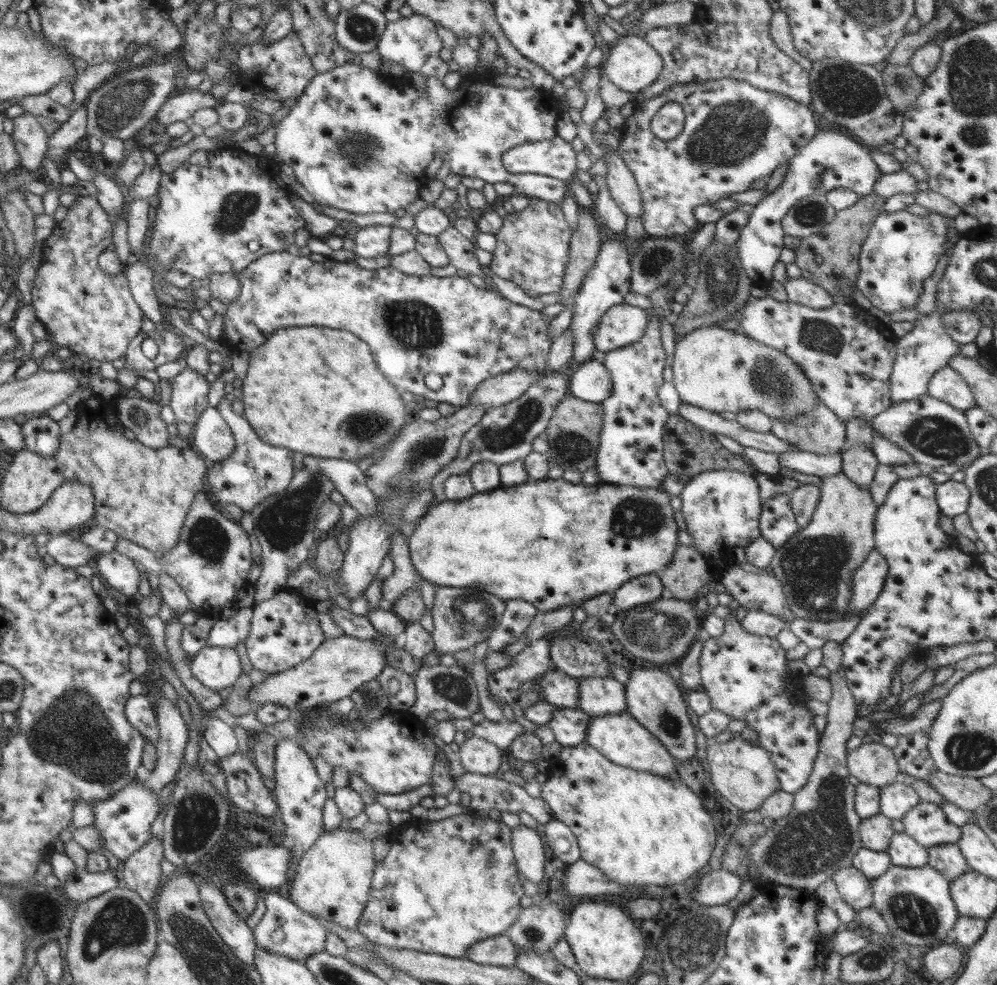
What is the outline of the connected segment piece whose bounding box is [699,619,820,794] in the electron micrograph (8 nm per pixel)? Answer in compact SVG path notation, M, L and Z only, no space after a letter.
M726 619L724 622L725 629L721 636L711 637L703 644L699 660L701 689L711 697L713 710L726 714L730 719L744 720L750 729L757 732L756 743L769 751L781 789L794 794L811 775L819 751L820 736L814 728L814 716L806 710L806 702L810 698L805 694L803 676L787 671L785 650L774 638L750 634L734 619Z

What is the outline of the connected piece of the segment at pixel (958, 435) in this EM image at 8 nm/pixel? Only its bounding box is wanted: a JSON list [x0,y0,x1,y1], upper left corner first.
[869,394,981,468]

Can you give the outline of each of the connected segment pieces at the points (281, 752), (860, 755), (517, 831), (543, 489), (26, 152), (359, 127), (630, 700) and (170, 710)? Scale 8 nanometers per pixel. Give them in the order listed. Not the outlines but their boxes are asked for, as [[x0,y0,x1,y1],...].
[[274,739,326,898],[847,741,901,788],[512,824,546,884],[409,461,678,612],[11,113,49,174],[274,15,569,214],[624,669,696,762],[140,696,189,795]]

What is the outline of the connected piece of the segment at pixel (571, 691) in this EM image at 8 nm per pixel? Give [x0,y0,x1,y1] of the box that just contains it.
[536,670,579,709]

